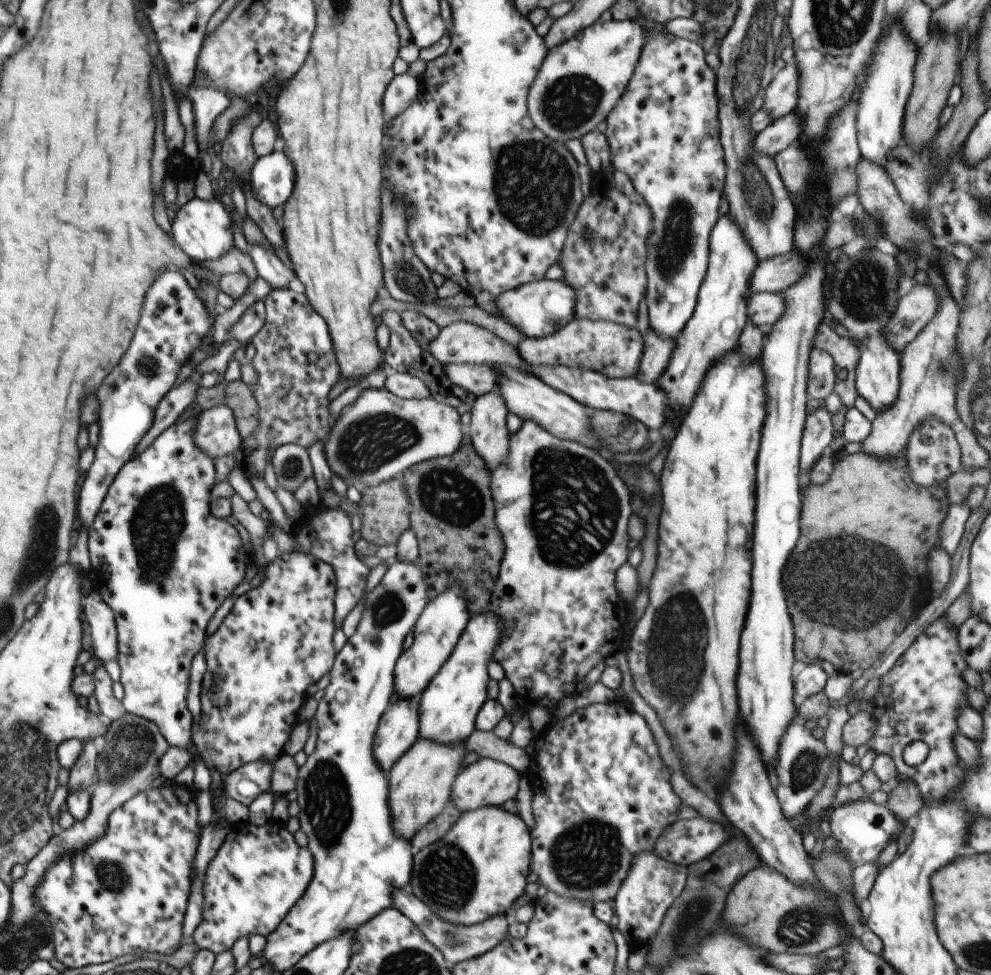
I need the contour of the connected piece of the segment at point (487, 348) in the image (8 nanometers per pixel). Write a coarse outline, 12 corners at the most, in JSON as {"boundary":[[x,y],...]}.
{"boundary":[[457,321],[427,351],[443,365],[508,364],[532,375],[517,347]]}

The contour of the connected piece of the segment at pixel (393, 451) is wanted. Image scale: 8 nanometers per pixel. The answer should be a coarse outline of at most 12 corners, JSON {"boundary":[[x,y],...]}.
{"boundary":[[362,390],[324,456],[376,487],[464,438],[452,406]]}

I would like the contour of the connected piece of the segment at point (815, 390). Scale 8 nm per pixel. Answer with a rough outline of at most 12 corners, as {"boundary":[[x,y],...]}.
{"boundary":[[812,347],[807,396],[824,402],[833,393],[835,362]]}

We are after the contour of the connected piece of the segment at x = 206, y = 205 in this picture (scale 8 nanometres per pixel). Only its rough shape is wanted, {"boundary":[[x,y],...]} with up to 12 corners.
{"boundary":[[195,196],[171,225],[174,242],[199,264],[234,246],[232,218]]}

